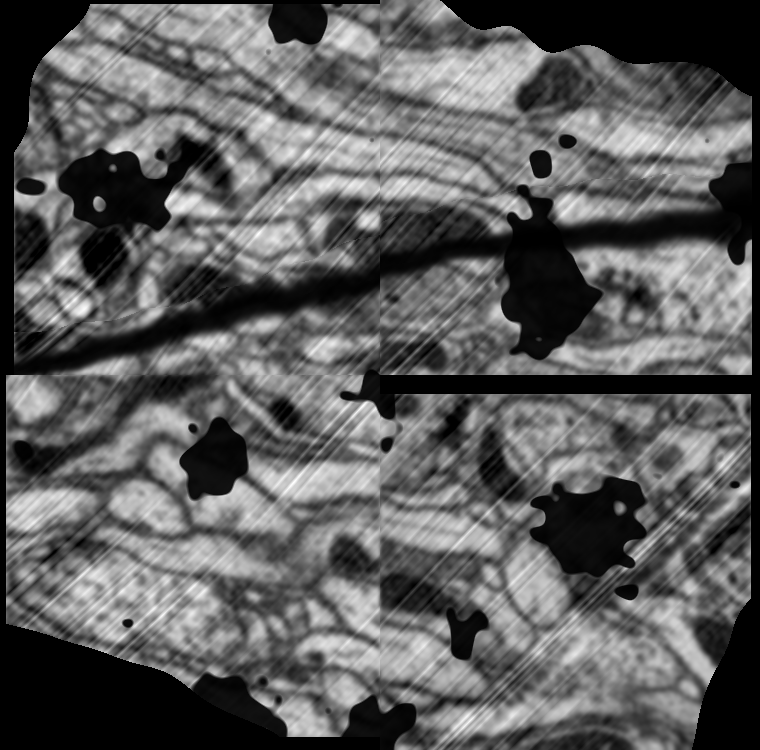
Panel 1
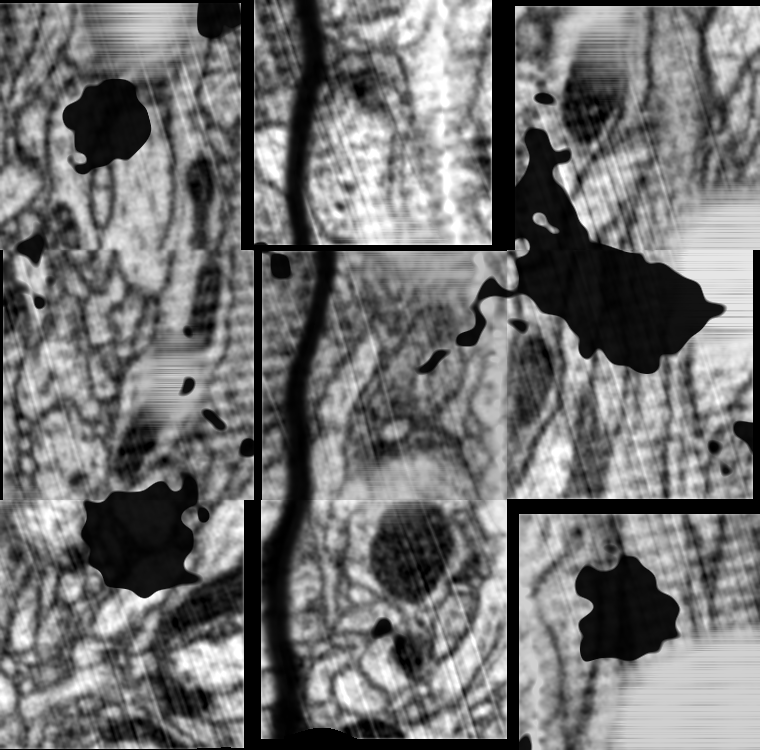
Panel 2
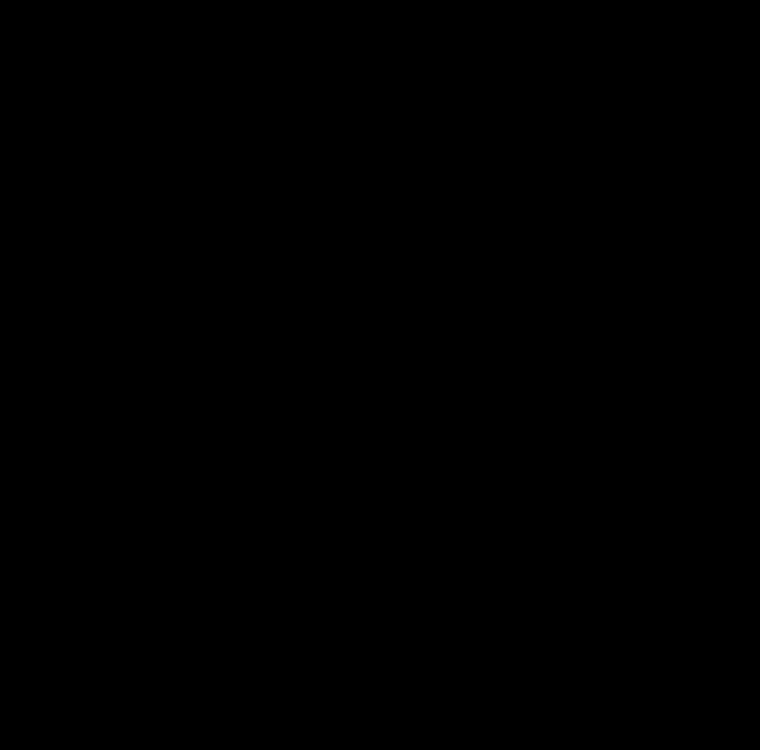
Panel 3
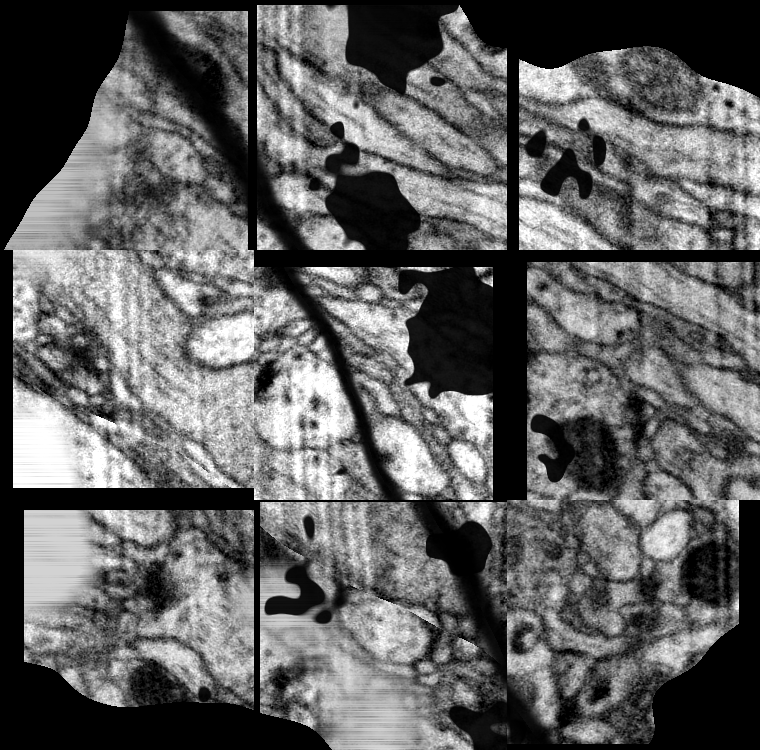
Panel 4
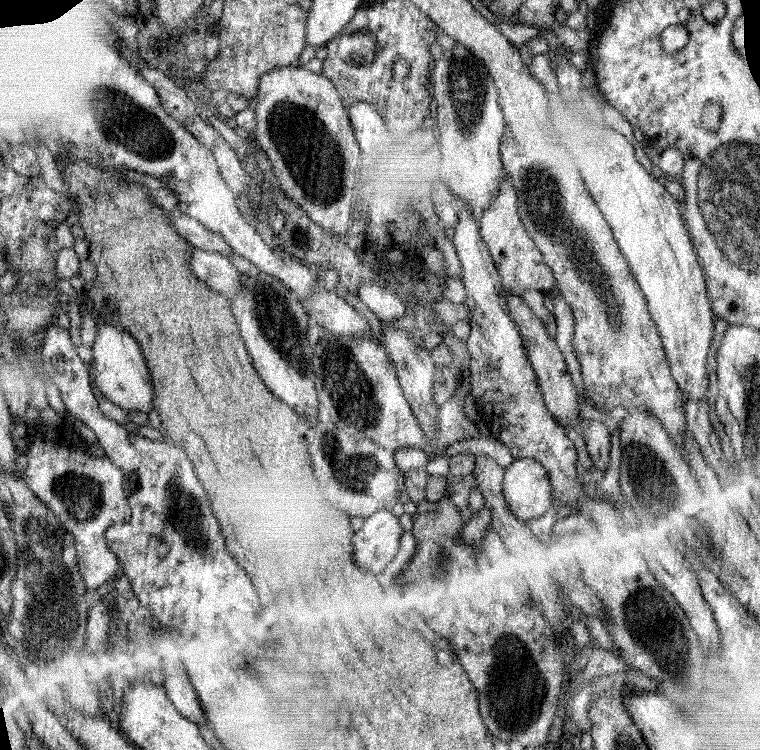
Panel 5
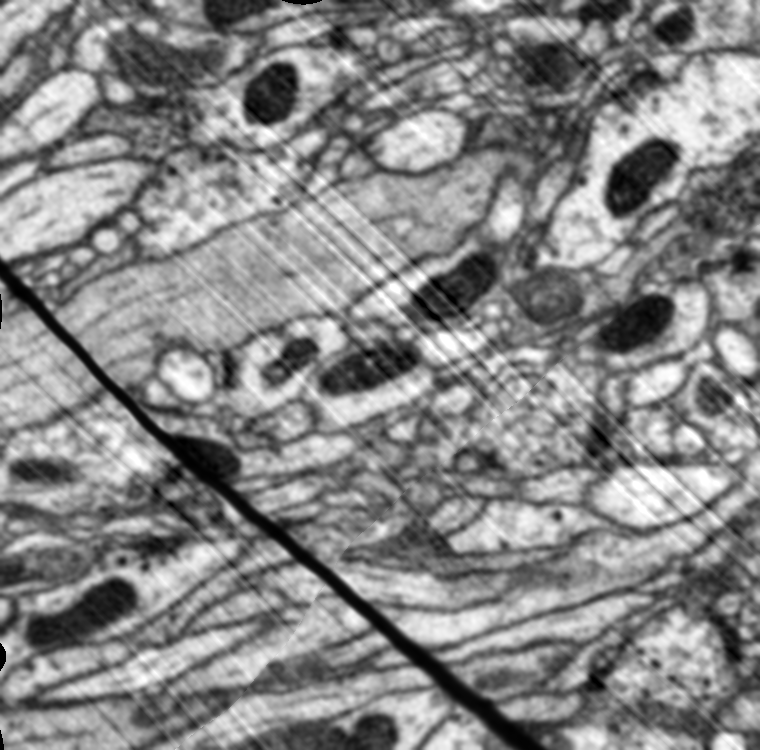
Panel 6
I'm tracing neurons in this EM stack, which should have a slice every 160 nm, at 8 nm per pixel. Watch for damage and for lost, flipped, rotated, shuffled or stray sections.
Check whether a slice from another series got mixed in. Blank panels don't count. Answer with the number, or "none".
none

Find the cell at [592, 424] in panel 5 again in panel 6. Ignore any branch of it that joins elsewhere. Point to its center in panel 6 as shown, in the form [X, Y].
[241, 604]

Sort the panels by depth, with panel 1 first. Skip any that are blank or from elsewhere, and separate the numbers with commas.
1, 2, 4, 6, 5

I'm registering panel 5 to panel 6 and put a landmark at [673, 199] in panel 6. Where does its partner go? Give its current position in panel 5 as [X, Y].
[147, 87]

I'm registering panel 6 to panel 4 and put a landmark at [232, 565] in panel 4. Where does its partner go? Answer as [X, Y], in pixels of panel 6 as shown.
[265, 157]

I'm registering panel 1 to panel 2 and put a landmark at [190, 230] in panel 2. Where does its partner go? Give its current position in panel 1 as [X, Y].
[436, 614]

